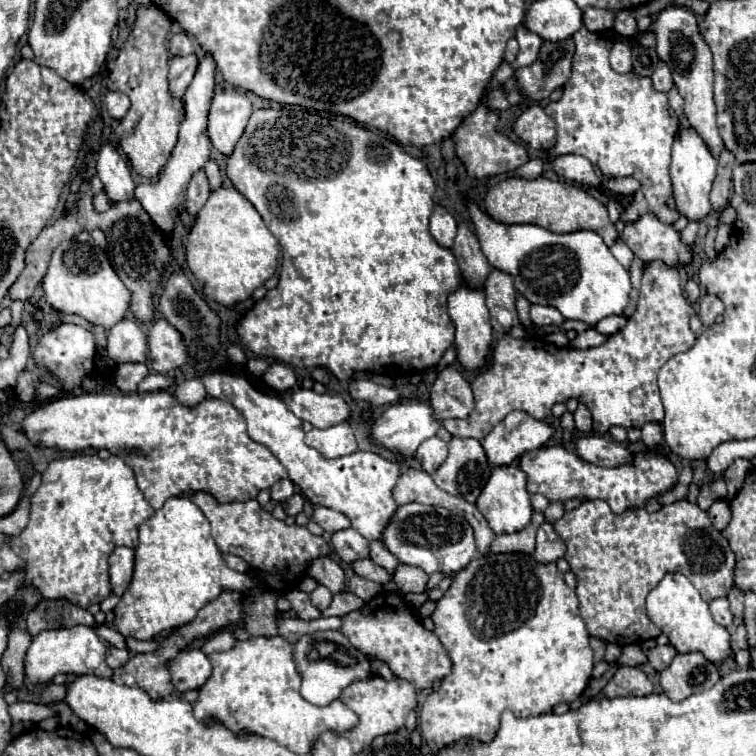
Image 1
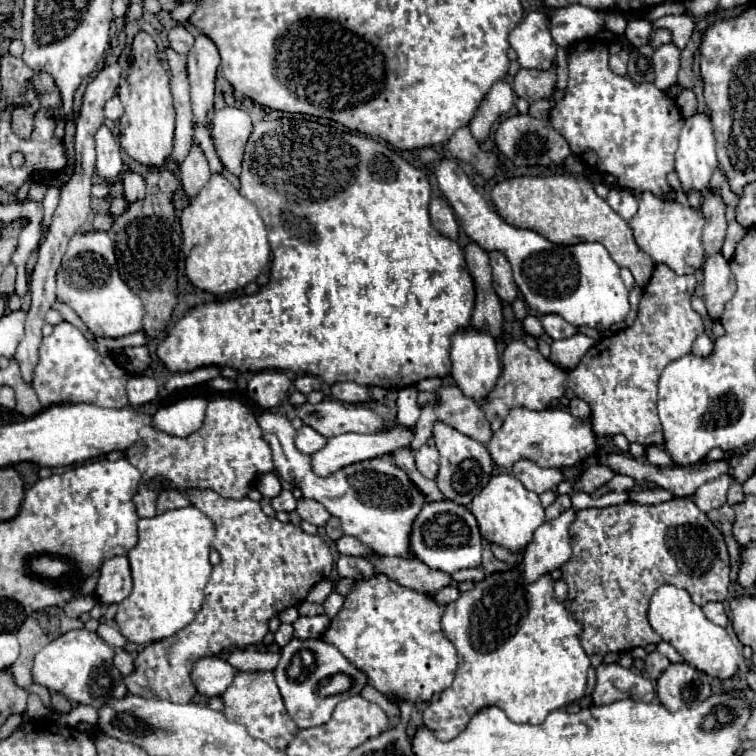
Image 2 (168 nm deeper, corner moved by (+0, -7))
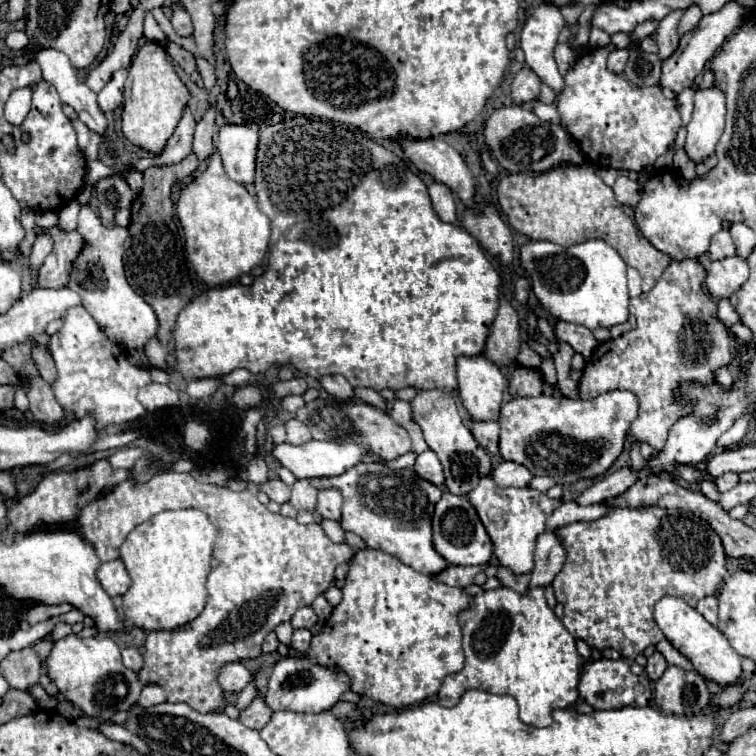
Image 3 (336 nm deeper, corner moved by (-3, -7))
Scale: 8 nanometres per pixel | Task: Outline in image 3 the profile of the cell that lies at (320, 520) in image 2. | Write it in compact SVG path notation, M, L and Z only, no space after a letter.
M297 480L293 484L291 504L297 510L309 510L309 512L317 508L317 490L311 486L311 480Z

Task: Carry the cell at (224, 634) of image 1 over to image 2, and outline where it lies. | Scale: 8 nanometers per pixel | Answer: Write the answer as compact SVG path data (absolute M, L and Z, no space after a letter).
M254 649L234 650L228 654L228 662L232 666L236 666L240 672L268 672L274 670L278 660L280 660L280 652L261 652Z

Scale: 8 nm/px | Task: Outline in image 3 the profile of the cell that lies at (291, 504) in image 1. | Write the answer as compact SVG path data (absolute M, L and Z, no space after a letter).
M271 478L269 482L261 484L261 490L269 496L269 500L273 500L277 504L285 504L291 498L291 488L285 482L277 480L277 478Z

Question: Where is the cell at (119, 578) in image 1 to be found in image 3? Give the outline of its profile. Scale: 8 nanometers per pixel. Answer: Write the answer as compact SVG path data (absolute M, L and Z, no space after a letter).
M111 560L111 562L101 564L99 570L97 570L97 580L101 582L103 590L111 598L123 596L127 592L127 588L131 586L131 578L127 574L123 560Z

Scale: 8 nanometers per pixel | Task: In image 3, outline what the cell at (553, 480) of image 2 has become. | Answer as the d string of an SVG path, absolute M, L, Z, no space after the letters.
M501 462L501 464L493 470L493 480L497 482L499 488L507 488L507 486L527 488L529 482L533 480L533 476L531 476L531 472L527 472L527 468L523 468L521 464Z

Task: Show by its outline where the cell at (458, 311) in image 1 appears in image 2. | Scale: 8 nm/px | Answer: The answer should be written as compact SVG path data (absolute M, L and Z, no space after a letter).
M474 328L456 332L452 336L450 360L452 360L452 372L450 372L450 376L454 378L456 386L462 390L464 396L480 402L480 400L484 400L494 390L496 380L500 376L500 360L498 360L496 342L494 342L492 336L488 336L486 332L478 332Z

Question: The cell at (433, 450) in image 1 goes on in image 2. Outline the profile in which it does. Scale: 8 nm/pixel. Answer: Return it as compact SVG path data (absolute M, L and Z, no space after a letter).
M424 444L414 456L416 456L416 468L426 478L436 478L436 474L438 474L438 452L434 446Z

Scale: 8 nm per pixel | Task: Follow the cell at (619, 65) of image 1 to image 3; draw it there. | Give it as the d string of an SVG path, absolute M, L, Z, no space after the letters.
M615 50L615 52L611 52L611 54L609 54L607 68L609 68L611 72L615 72L615 74L621 74L623 68L625 68L625 64L627 64L627 56L629 56L627 50Z

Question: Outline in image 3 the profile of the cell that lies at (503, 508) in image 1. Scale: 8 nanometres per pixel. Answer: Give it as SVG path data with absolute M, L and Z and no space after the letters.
M491 476L479 480L479 486L467 496L469 502L475 506L491 542L493 552L499 558L499 564L511 568L513 572L527 574L533 570L533 548L535 538L545 530L545 524L553 510L561 504L559 500L551 500L547 494L533 490L533 488L519 488L513 492L503 492Z

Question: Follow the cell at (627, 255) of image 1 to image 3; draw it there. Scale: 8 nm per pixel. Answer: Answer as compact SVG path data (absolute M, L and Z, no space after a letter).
M629 268L627 270L627 278L629 278L629 292L631 292L631 298L639 296L641 294L641 276L635 268Z

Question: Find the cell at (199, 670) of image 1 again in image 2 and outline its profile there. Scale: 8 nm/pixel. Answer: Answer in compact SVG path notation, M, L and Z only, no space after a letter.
M220 656L198 660L194 666L194 672L192 672L192 680L194 680L194 686L198 688L198 692L204 696L210 696L210 698L222 696L226 692L226 688L232 684L234 676L236 676L236 668L230 666Z

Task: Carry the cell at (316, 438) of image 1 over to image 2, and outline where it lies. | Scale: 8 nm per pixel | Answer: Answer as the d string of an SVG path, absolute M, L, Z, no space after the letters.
M302 426L296 430L296 438L294 438L294 444L300 452L304 454L312 454L316 450L320 450L324 444L326 444L326 438L320 436L316 430L312 430L310 426Z

